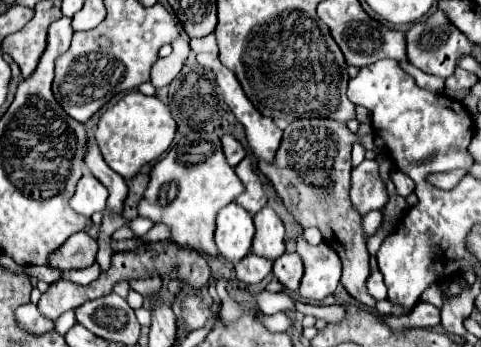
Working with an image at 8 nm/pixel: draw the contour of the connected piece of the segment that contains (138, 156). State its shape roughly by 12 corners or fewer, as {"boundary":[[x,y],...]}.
{"boundary":[[131,91],[101,115],[95,141],[129,181],[169,149],[163,101]]}

